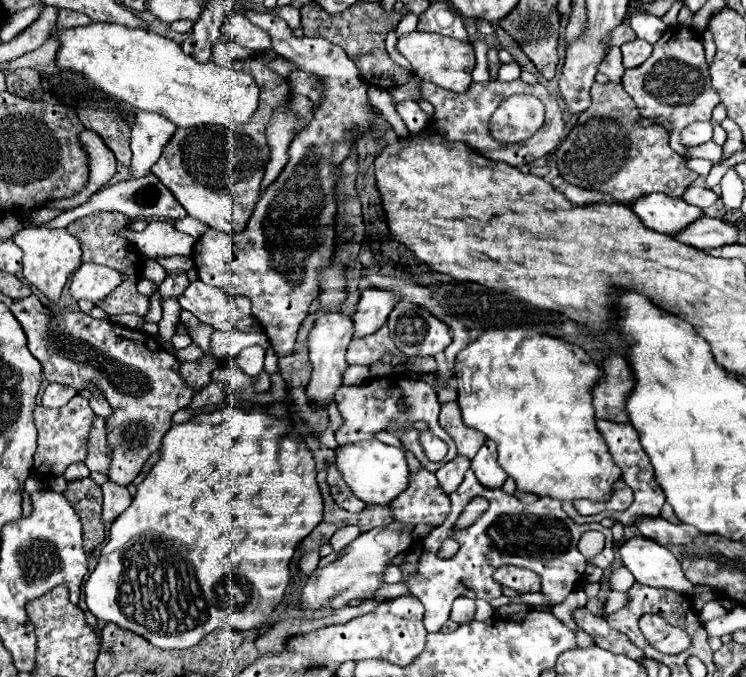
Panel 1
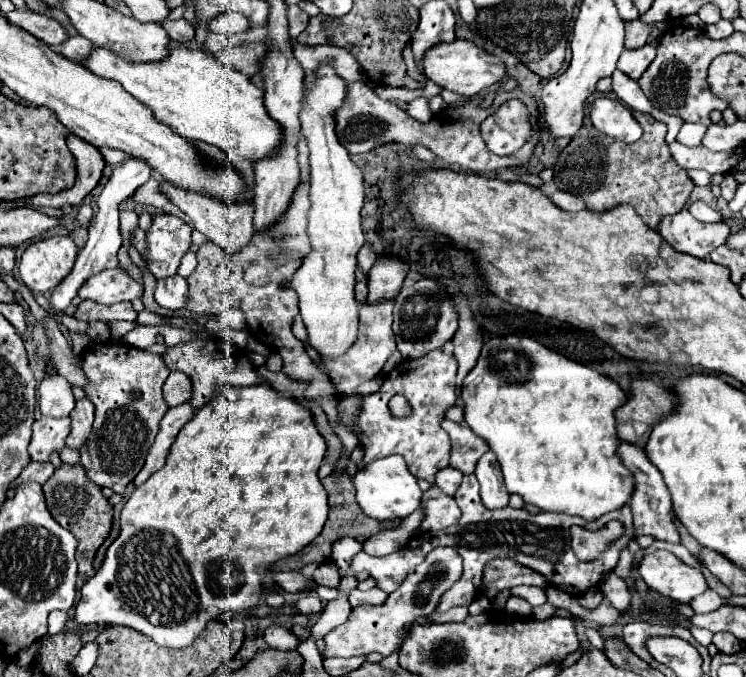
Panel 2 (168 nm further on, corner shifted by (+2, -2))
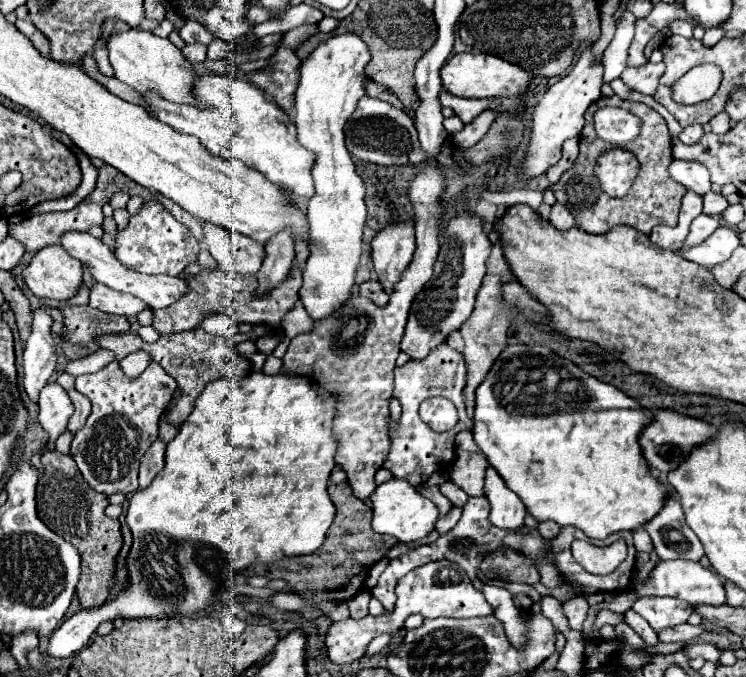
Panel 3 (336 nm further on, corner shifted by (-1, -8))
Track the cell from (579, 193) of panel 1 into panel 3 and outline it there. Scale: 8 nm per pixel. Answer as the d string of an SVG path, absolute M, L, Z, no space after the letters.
M558 204L552 206L552 212L548 216L548 222L556 228L556 230L570 230L574 228L574 220L572 214L566 208L558 208Z

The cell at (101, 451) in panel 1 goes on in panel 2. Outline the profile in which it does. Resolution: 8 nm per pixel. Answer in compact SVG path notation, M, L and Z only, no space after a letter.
M81 398L77 400L75 410L71 412L71 422L73 422L73 430L67 438L67 446L73 450L81 450L89 438L89 434L93 432L93 420L95 420L95 406L93 402L89 402L89 398Z

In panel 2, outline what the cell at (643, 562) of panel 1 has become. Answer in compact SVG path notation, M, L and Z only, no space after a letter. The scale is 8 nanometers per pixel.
M667 550L645 554L637 562L635 570L651 590L681 604L689 604L695 596L707 590L703 572L683 564L675 554Z

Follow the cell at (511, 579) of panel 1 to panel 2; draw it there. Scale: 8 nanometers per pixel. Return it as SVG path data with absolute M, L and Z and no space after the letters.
M493 560L489 562L489 566L485 566L485 580L481 590L485 596L491 598L505 588L513 588L521 584L539 586L539 588L547 586L545 578L529 570L527 566L517 566L517 562L509 562L509 560Z

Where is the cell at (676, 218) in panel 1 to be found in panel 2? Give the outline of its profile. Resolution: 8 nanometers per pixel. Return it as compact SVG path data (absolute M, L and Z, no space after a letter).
M683 208L677 214L669 214L667 218L661 218L657 232L677 250L683 254L691 254L697 258L709 258L709 254L725 244L725 238L729 236L729 226L725 222L699 222L689 214L687 208Z

